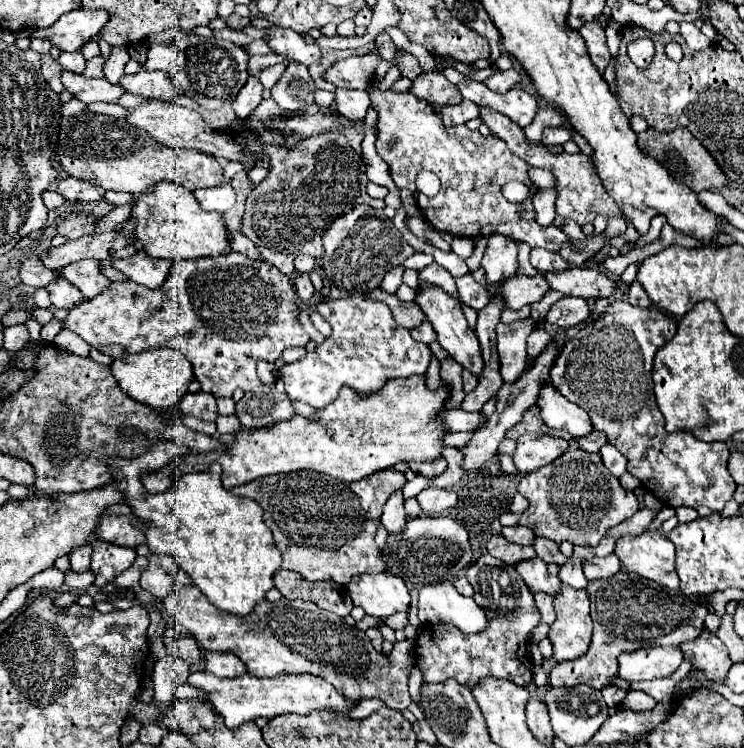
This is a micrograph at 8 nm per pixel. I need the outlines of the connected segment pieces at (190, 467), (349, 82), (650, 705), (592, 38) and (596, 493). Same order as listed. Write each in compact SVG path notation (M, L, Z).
M427 376L389 380L375 396L359 396L351 392L351 388L343 388L339 398L327 408L317 410L313 418L297 414L271 428L235 432L235 442L229 444L227 452L189 454L159 472L143 476L143 484L149 492L159 492L171 486L175 476L205 472L211 462L223 466L221 480L227 490L267 474L295 470L315 470L343 482L355 482L379 470L393 468L397 462L433 462L443 456L441 450L447 428L443 426L441 412L445 410L447 398L449 388L441 384L437 390L429 390Z
M369 52L365 56L355 56L347 60L335 62L327 72L325 80L335 84L337 88L351 88L351 90L365 90L369 86L369 80L375 76L375 68L381 62L379 52Z
M629 692L623 704L625 706L621 706L621 710L637 710L637 712L653 710L657 706L657 702L649 694L643 694L643 692Z
M587 22L587 24L583 24L583 28L579 28L579 34L583 36L583 40L589 48L593 64L599 68L599 72L603 72L607 68L607 64L611 62L611 54L607 48L603 26L599 26L597 22Z
M571 448L537 472L529 472L521 478L517 490L529 500L529 508L519 516L517 524L557 544L567 540L573 546L597 546L613 526L639 510L635 494L625 490L619 480L607 472L601 456L583 452L581 448Z

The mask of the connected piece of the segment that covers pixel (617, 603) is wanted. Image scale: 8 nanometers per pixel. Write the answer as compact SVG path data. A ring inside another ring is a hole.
M625 570L617 572L613 578L591 580L587 584L587 592L591 598L591 618L595 624L591 648L577 660L553 666L553 670L549 672L549 684L553 688L573 688L575 684L589 684L591 688L601 690L609 684L609 678L615 676L618 670L617 656L621 652L695 640L695 636L701 634L707 616L705 606L701 614L701 606L683 598L681 592L655 590L649 584L639 586L637 578L627 574Z

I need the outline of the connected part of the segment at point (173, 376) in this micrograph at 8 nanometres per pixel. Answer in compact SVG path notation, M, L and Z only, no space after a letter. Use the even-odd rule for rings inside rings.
M149 348L145 352L123 352L121 358L115 358L111 364L111 370L125 394L129 394L133 400L153 408L153 410L169 410L179 404L179 400L187 394L189 384L193 382L193 366L191 362L173 348Z

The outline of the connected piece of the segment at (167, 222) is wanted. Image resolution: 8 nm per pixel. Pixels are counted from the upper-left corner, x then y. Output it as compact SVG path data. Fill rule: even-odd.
M155 184L151 192L143 192L143 196L137 196L137 204L131 216L137 220L137 242L153 258L167 258L175 262L215 258L231 252L231 238L227 234L223 214L203 210L195 200L193 192L187 192L187 188L179 184Z

